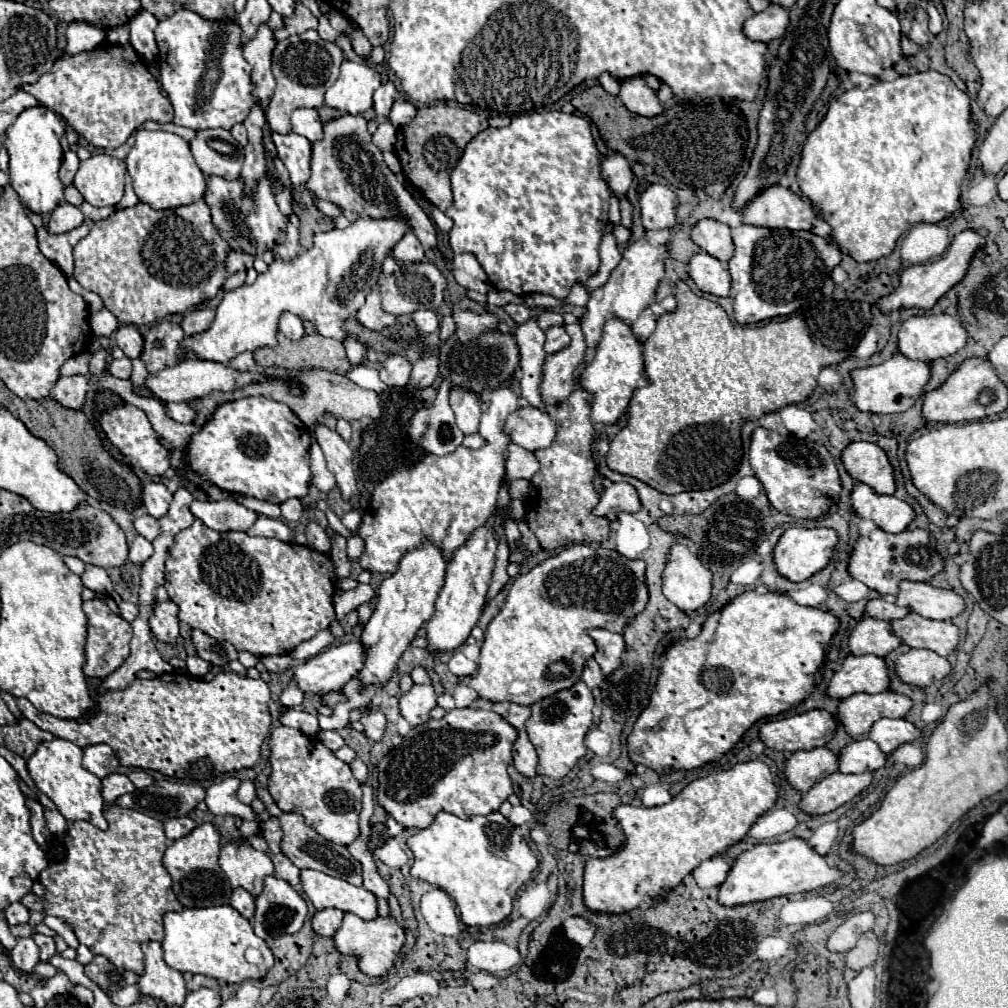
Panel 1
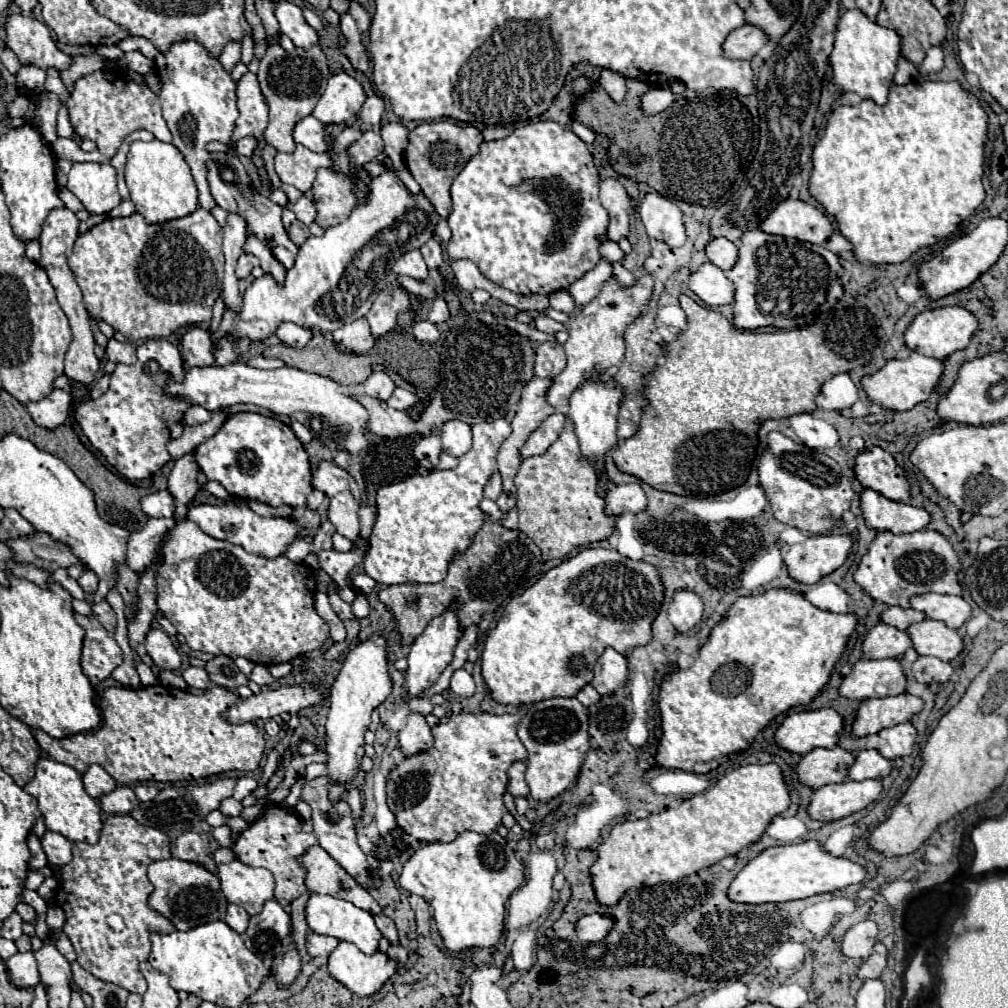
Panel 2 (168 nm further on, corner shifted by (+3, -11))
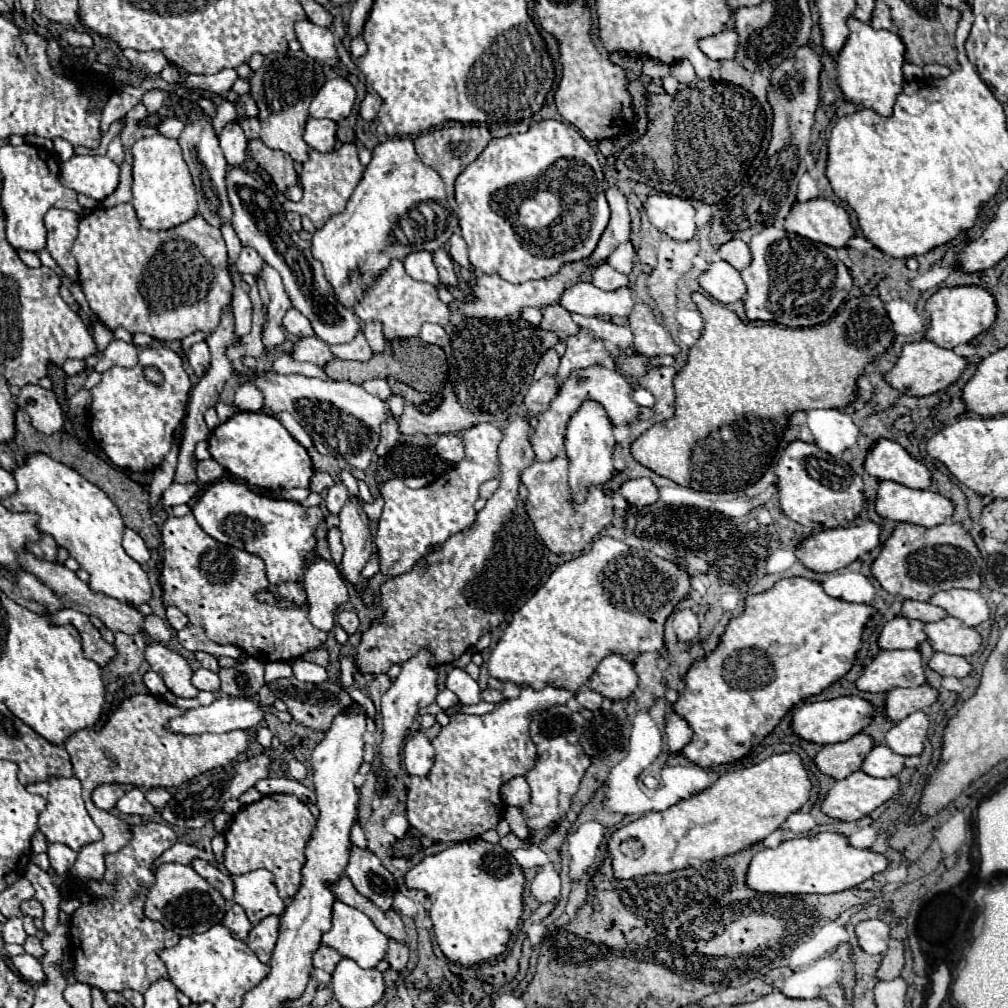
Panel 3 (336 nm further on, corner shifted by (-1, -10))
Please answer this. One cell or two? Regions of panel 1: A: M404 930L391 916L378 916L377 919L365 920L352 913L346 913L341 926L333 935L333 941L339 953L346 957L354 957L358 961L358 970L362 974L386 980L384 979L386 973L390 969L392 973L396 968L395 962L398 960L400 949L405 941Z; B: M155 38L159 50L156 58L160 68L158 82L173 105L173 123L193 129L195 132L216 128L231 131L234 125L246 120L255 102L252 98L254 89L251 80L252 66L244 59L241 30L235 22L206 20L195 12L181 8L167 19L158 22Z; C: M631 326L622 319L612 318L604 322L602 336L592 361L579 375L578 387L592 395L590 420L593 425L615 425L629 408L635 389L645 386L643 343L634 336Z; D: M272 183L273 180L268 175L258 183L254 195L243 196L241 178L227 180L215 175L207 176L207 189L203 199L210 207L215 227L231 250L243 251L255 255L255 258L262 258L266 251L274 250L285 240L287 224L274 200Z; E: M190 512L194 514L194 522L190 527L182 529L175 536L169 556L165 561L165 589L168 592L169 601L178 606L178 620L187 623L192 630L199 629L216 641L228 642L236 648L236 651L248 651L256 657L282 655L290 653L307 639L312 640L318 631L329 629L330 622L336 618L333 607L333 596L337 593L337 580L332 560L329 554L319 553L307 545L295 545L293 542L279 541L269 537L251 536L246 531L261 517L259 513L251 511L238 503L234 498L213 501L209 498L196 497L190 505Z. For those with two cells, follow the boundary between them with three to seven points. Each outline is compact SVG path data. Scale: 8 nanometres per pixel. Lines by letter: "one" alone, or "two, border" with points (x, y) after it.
A: one
B: one
C: one
D: one
E: two, border (195, 519), (197, 518), (214, 530), (244, 532)

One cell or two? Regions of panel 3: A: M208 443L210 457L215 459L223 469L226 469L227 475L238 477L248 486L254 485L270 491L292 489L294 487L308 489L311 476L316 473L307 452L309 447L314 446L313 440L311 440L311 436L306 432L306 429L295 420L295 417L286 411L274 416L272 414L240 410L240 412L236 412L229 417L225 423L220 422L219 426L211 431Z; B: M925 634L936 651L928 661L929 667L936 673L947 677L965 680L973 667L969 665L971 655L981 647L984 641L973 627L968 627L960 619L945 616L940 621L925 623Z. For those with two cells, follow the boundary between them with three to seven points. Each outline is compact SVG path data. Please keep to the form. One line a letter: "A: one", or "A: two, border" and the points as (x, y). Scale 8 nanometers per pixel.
A: two, border (276, 416), (280, 424), (306, 450)
B: two, border (936, 652), (959, 654), (970, 659)

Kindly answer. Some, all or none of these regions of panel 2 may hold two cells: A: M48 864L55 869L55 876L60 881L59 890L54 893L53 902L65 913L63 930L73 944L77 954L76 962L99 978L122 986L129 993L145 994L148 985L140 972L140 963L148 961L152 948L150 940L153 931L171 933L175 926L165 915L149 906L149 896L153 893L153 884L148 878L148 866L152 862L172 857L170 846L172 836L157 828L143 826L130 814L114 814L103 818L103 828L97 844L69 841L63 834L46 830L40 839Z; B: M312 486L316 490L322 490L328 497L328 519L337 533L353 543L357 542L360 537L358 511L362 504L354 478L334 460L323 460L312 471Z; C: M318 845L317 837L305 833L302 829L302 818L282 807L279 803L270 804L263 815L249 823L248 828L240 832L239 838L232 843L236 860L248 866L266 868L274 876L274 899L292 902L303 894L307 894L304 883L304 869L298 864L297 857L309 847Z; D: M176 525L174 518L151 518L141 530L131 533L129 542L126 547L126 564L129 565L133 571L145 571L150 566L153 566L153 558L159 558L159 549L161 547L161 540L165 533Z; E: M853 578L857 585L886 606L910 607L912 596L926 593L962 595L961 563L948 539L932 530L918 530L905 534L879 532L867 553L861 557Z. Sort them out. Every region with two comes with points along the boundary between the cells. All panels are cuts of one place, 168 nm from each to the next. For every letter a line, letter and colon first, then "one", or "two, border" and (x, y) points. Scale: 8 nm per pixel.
A: two, border (72, 843), (71, 858), (55, 870)
B: one
C: one
D: one
E: one

